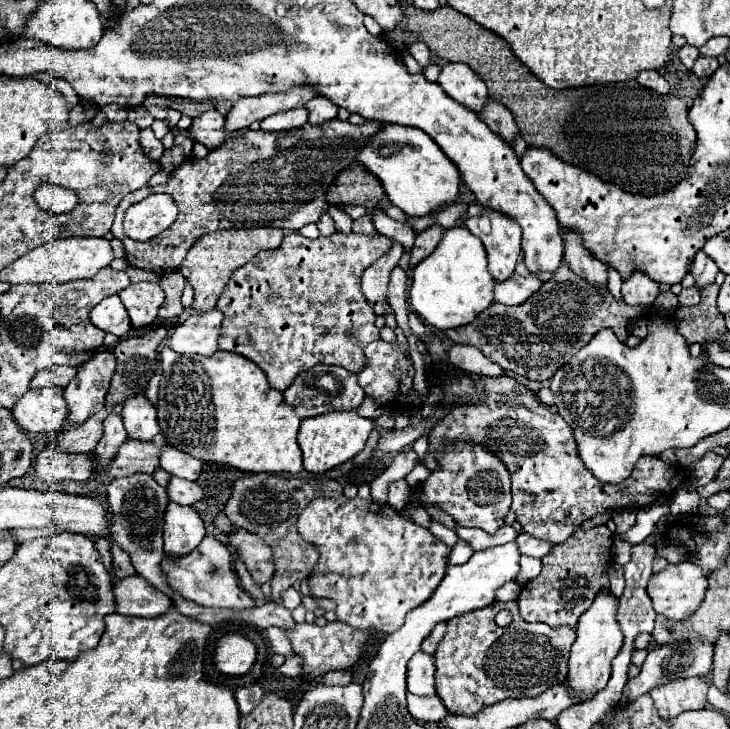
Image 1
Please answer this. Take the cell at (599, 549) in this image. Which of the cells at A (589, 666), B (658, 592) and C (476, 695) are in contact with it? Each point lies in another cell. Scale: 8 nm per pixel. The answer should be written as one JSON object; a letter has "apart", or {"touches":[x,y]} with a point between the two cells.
{"A":{"touches":[590,606]},"B":"apart","C":{"touches":[539,621]}}

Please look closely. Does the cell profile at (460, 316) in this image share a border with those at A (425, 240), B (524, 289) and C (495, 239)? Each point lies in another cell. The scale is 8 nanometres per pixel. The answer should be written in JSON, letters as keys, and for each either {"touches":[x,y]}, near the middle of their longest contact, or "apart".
{"A":{"touches":[431,251]},"B":{"touches":[493,292]},"C":{"touches":[483,248]}}

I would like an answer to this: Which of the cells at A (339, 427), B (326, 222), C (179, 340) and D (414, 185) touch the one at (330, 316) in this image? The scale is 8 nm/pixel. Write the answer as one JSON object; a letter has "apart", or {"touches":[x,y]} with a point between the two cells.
{"A":"apart","B":{"touches":[328,236]},"C":{"touches":[221,325]},"D":"apart"}

